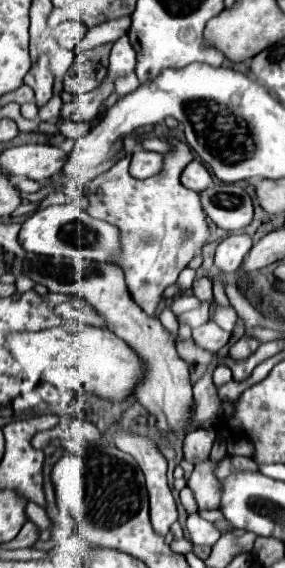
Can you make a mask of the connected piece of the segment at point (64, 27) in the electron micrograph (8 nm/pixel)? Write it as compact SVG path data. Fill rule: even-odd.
M64 21L60 23L54 31L52 37L64 47L64 49L76 49L78 43L82 41L82 37L86 35L86 25L80 21Z

